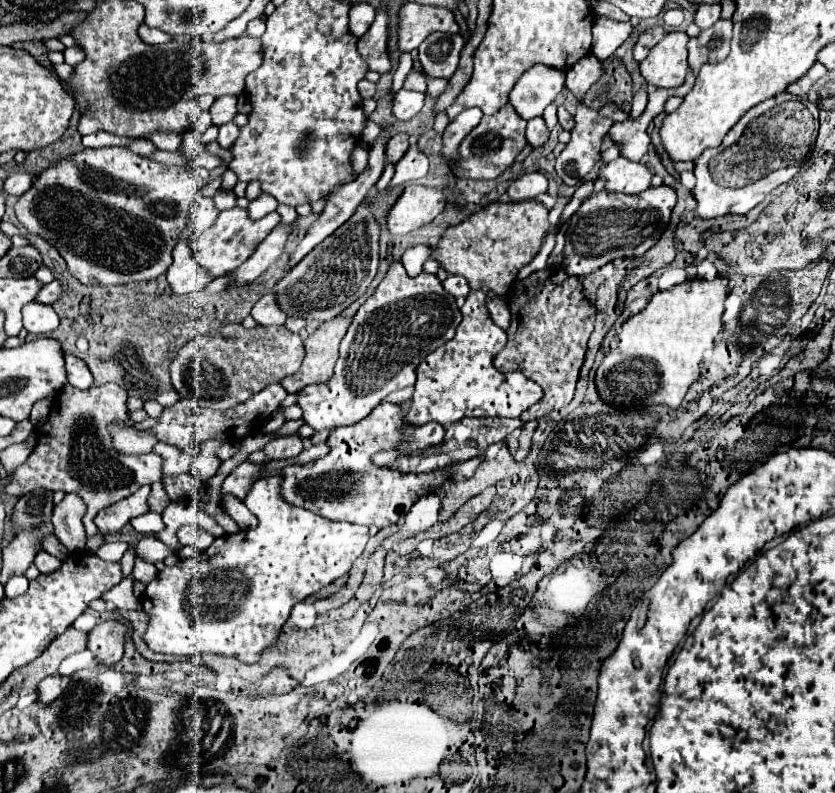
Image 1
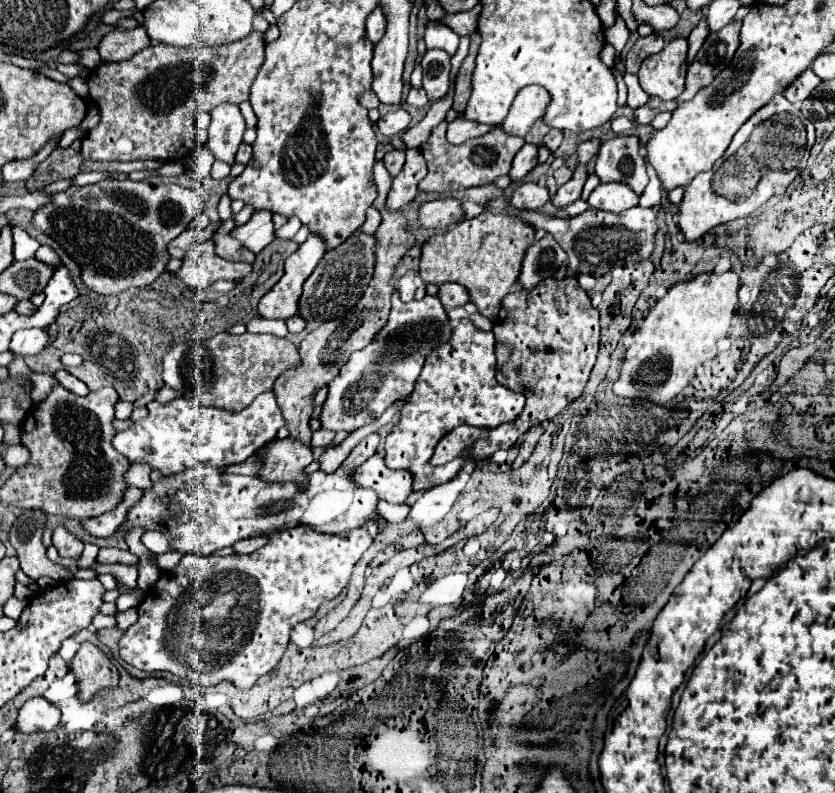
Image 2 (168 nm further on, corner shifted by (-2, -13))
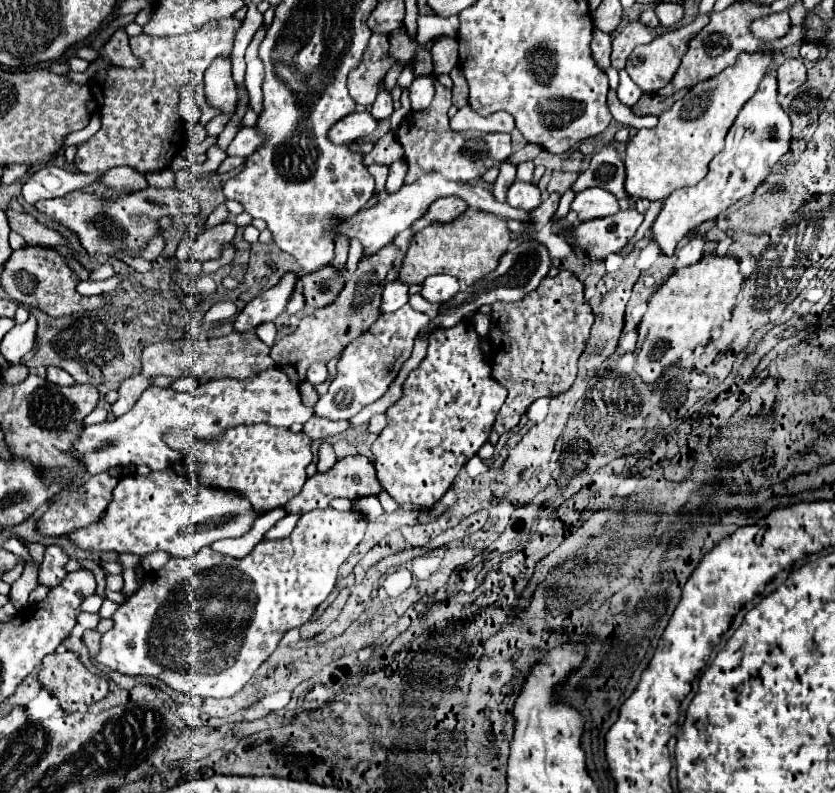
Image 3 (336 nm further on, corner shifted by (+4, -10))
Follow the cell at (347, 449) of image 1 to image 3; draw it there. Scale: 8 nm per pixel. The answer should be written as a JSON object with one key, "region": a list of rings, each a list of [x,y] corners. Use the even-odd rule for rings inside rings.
{"region":[[[175,470],[121,478],[105,512],[107,514],[103,514],[99,524],[71,532],[69,538],[83,550],[115,550],[119,554],[133,552],[139,558],[155,550],[189,558],[217,540],[247,534],[253,528],[253,522],[263,516],[263,512],[255,512],[251,502],[245,496],[239,496],[239,492],[215,490],[215,486],[197,484],[189,476],[179,476]]]}

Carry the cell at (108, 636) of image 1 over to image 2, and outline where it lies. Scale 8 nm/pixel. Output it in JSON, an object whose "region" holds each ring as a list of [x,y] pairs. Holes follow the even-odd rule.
{"region":[[[81,643],[77,655],[69,663],[69,671],[77,679],[77,697],[81,703],[91,701],[99,691],[113,689],[119,683],[119,673],[113,661],[91,643]]]}

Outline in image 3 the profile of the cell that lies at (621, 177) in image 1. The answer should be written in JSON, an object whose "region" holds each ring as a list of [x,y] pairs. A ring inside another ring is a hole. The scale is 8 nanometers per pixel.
{"region":[[[589,188],[587,192],[579,192],[571,204],[571,210],[577,212],[577,218],[593,220],[619,212],[619,200],[611,196],[611,192],[603,192],[601,188]]]}

